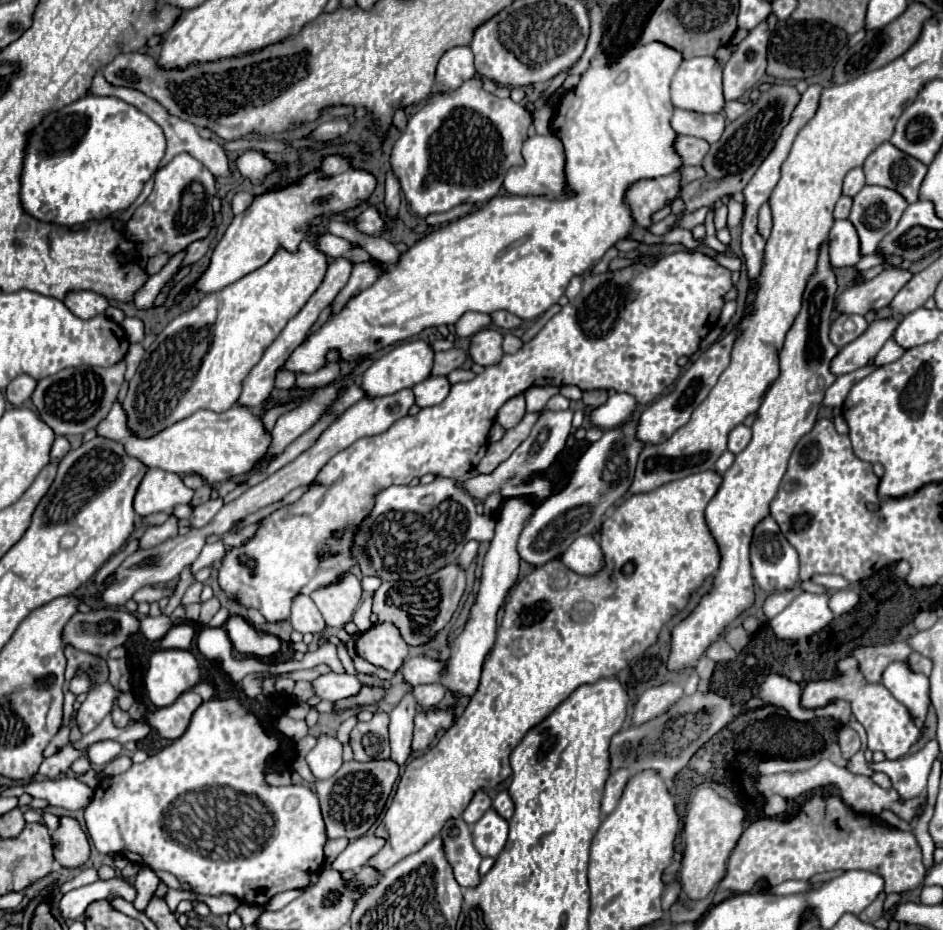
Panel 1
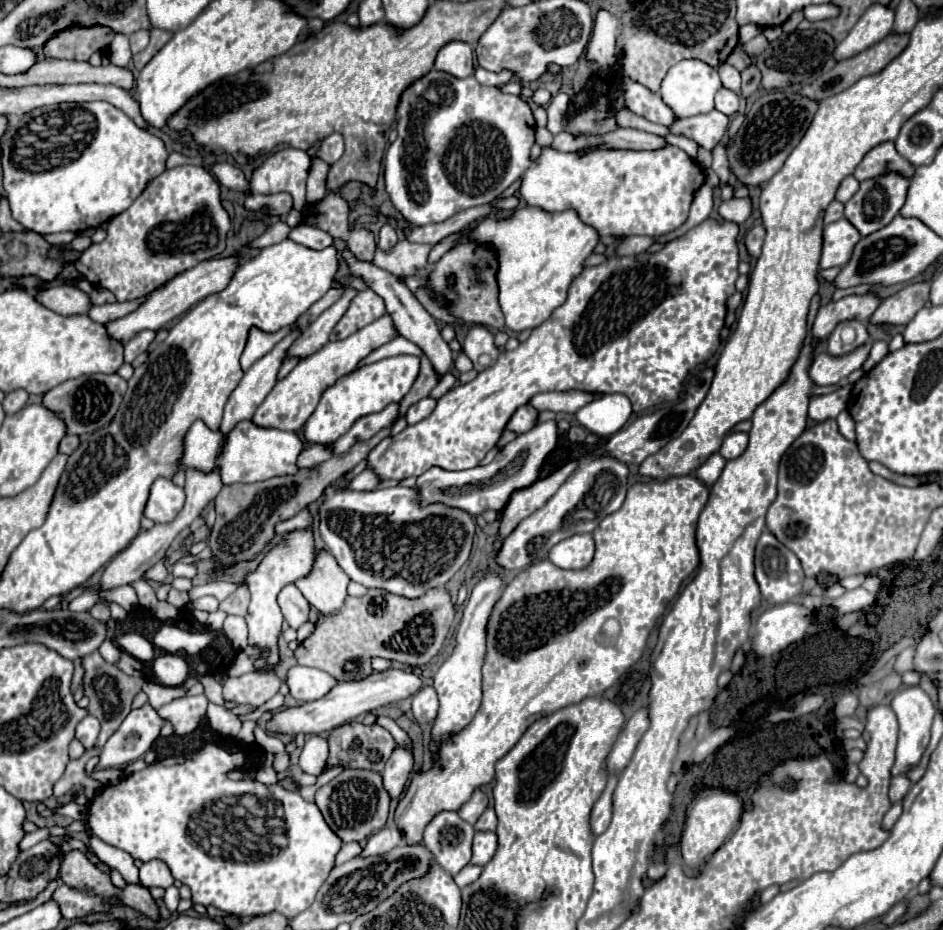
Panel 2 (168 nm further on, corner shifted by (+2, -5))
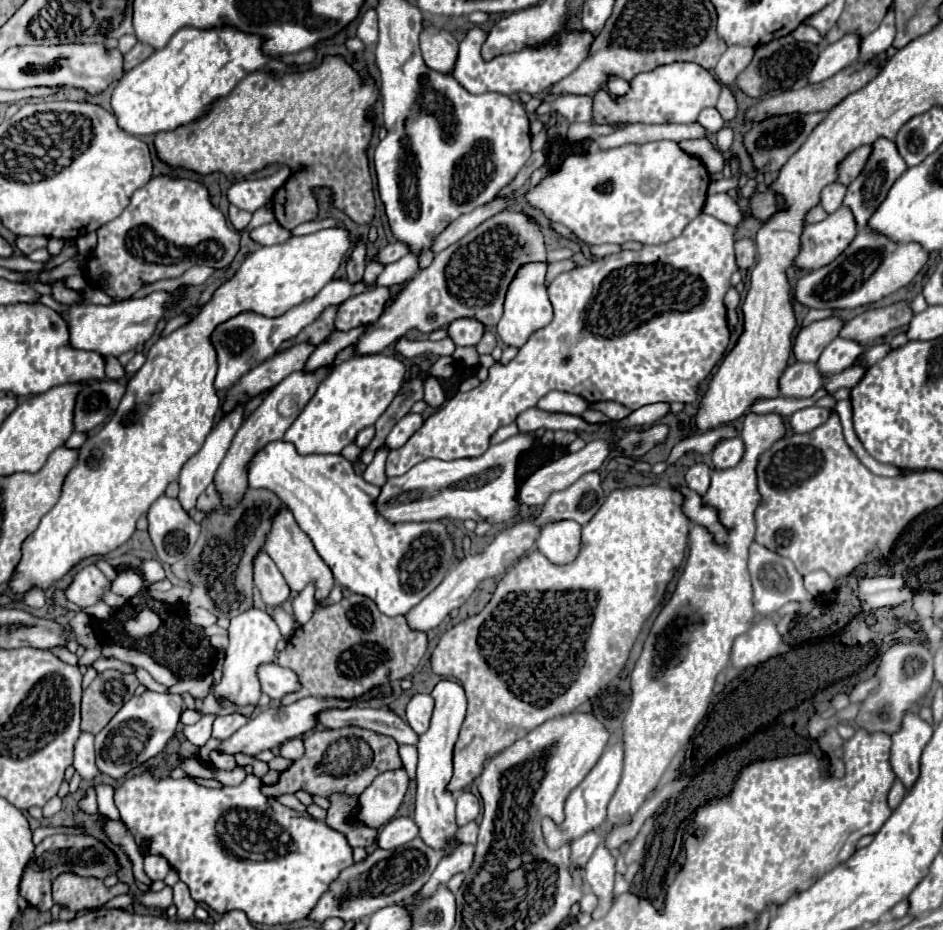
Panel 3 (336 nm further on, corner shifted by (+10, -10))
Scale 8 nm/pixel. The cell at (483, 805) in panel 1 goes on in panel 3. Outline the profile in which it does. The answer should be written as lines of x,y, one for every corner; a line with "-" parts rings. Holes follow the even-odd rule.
464,791
458,795
456,799
456,823
458,827
474,821
480,813
480,801
470,793
470,791

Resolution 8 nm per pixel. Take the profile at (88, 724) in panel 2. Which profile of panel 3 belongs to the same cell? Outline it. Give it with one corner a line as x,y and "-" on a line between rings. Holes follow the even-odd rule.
92,733
80,735
74,749
74,769
86,781
92,781
94,777
100,775
100,769
96,767
96,761
94,761
94,735

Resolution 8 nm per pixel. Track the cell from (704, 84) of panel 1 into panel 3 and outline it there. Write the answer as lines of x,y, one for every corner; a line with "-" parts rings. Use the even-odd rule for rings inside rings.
668,63
654,71
644,71
630,79
630,89
622,97
610,95
606,89
594,93
592,123
596,125
628,125
628,123
694,123
704,107
716,107
720,83
710,71
696,63

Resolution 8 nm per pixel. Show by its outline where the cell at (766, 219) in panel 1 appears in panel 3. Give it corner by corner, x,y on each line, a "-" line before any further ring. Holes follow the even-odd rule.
752,239
736,241
736,263
742,271
748,271
756,263
756,245

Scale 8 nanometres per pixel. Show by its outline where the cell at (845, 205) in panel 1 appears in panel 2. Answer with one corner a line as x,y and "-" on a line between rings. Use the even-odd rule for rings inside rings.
832,202
828,208
826,208
826,216
824,216
824,224
830,224
830,222
836,222
844,216
844,204
842,202

